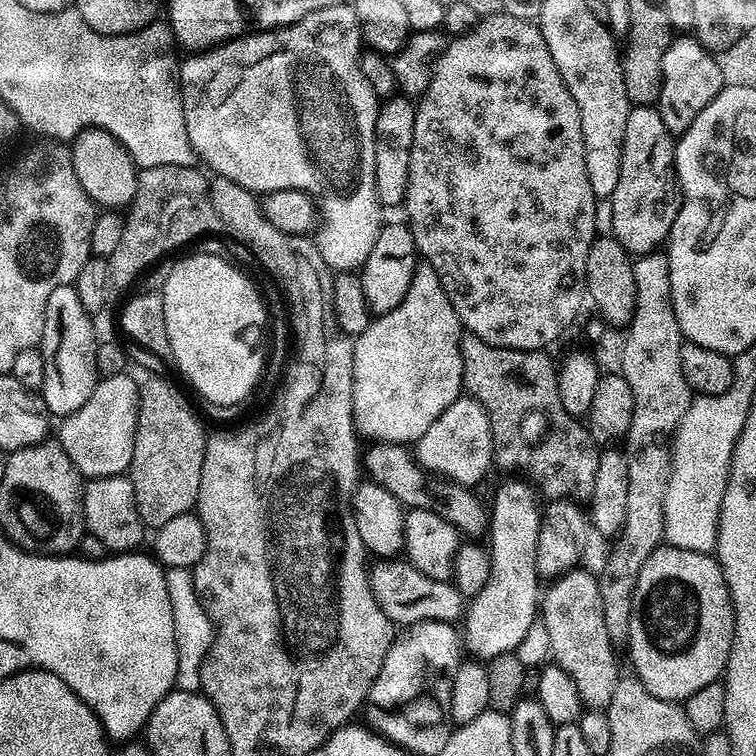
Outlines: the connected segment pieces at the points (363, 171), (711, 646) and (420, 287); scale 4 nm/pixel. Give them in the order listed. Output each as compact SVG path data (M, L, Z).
M341 2L338 5L326 6L306 14L300 21L288 24L280 28L271 28L268 31L253 31L251 34L243 34L236 39L228 39L199 54L192 54L189 60L179 65L178 83L180 85L180 97L184 107L186 118L186 134L194 146L197 157L204 160L213 169L217 176L225 176L238 186L249 188L257 194L273 192L274 190L298 190L312 198L318 213L318 227L314 232L314 243L321 254L323 263L332 270L356 270L366 262L370 250L374 247L374 238L378 238L382 227L380 212L382 205L378 194L374 190L374 142L376 141L376 119L381 101L374 94L370 82L360 69L362 53L362 37L360 35L360 23L356 17L355 7L351 3Z
M671 546L653 550L650 558L646 558L634 586L634 606L630 614L626 649L632 655L635 679L640 680L642 686L654 694L654 698L683 702L690 698L690 694L694 694L694 690L702 690L702 686L717 683L723 677L724 667L728 665L735 629L732 595L715 555Z
M417 263L406 298L385 316L376 316L352 346L352 422L368 442L415 445L438 417L458 399L464 387L460 338L462 325L434 266Z

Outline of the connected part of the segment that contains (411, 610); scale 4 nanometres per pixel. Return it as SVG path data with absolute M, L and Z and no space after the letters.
M380 558L371 565L368 582L382 614L390 618L397 626L421 624L427 620L437 620L443 624L452 624L461 619L466 608L465 597L460 595L456 585L438 578L426 578L404 558Z

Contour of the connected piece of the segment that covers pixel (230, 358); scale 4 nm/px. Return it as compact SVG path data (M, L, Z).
M196 252L192 256L184 256L172 269L168 272L168 277L164 280L164 288L159 289L162 298L162 306L166 314L166 334L170 334L170 350L172 351L171 359L176 360L176 364L180 367L180 372L186 379L192 383L191 391L195 395L204 392L204 396L212 396L212 400L220 400L220 404L238 403L243 405L245 399L252 391L258 388L261 383L261 372L264 369L265 349L263 347L256 348L260 344L260 327L262 329L266 324L265 301L262 299L261 293L256 293L256 288L247 280L245 273L235 264L229 262L222 257L211 257L210 254L202 254Z

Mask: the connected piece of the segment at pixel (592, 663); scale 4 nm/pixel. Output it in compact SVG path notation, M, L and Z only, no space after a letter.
M580 571L565 572L547 585L548 593L545 591L542 596L542 619L550 632L551 659L562 670L566 670L585 709L604 710L607 709L610 698L614 698L614 686L618 686L622 672L616 665L617 649L610 634L606 634L606 618L602 618L602 594L597 577L593 573L591 576L588 572Z

